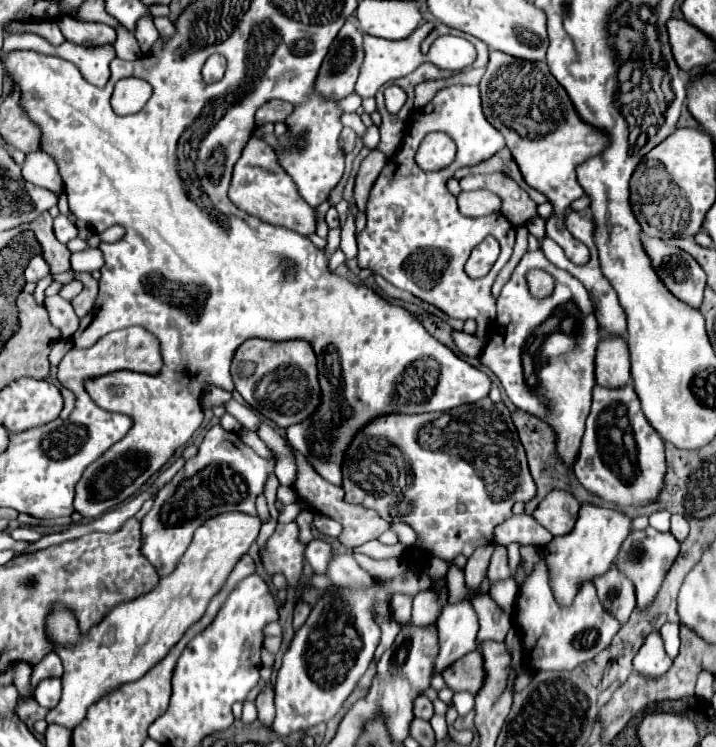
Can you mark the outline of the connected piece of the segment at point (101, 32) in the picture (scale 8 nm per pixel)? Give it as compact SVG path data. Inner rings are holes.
M64 16L58 20L58 26L64 38L72 44L80 46L106 46L116 42L116 30L106 24L94 22L78 22L72 16Z

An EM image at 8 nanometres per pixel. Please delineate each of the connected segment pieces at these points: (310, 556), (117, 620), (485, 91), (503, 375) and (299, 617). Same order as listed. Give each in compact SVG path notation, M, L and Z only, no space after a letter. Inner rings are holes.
M312 540L306 544L306 560L310 562L312 572L324 574L330 556L332 556L332 548L324 540Z
M224 512L208 518L178 560L172 574L162 576L154 590L136 600L116 606L100 626L88 634L80 634L74 614L60 604L54 604L48 616L48 636L56 644L56 654L62 654L64 664L64 694L56 708L46 716L48 724L58 724L74 730L92 704L122 684L142 678L156 666L182 634L202 618L208 602L218 594L236 562L248 552L260 532L260 520L244 512Z
M492 50L486 72L480 80L480 96L486 120L506 138L506 146L526 184L542 192L554 208L552 216L546 220L546 238L552 238L572 262L588 262L590 254L586 246L582 246L582 242L578 242L564 226L564 212L570 202L584 196L574 166L600 154L608 142L606 136L592 126L584 126L578 114L574 114L566 90L562 90L558 80L550 74L546 62L520 60Z
M542 250L526 252L512 272L510 280L504 284L498 300L496 300L496 318L490 326L486 348L480 354L480 362L488 366L502 382L508 398L520 408L530 414L538 414L538 418L546 418L554 430L558 430L558 450L562 450L562 458L566 462L576 462L582 434L584 434L584 422L590 412L592 402L592 388L596 384L594 380L594 354L596 346L600 342L598 322L594 316L592 300L582 286L580 280L576 280L572 274L556 268L552 262L546 260ZM530 270L544 270L554 278L554 292L546 298L534 298L526 284L526 274Z
M298 600L296 608L294 608L294 630L298 630L298 626L302 626L302 622L306 622L308 612L310 612L310 604Z

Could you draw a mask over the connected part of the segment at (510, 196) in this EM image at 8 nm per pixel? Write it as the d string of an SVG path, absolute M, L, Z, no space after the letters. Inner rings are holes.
M478 174L460 180L462 190L490 190L502 200L502 214L512 226L522 226L536 216L536 204L506 174Z

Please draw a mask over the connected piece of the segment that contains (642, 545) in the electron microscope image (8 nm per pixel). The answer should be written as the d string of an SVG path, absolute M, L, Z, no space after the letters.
M648 526L644 530L632 530L626 536L626 540L622 542L618 556L614 560L614 566L622 574L626 574L626 578L630 578L630 582L634 584L638 608L644 608L654 600L654 594L660 590L662 578L666 576L666 570L670 570L674 556L678 556L678 552L680 552L680 542L670 532L660 532L652 526Z

